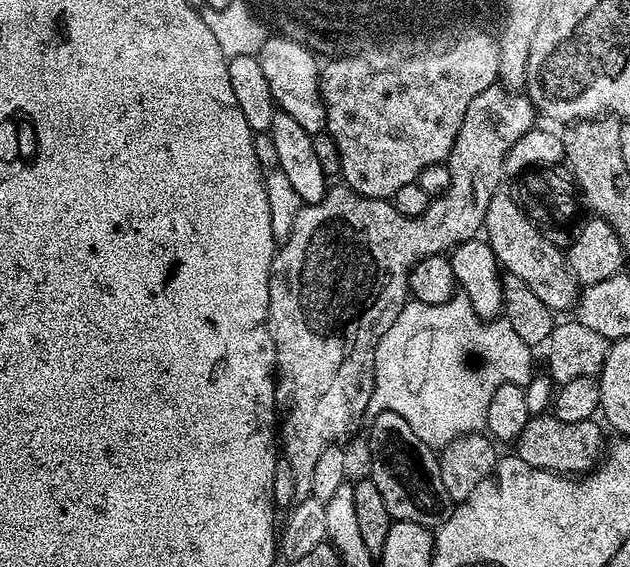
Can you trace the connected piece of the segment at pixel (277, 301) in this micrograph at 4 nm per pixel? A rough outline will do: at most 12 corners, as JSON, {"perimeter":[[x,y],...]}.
{"perimeter":[[469,101],[421,217],[346,185],[269,273],[277,435],[294,498],[368,418],[417,261],[483,231],[536,126]]}

